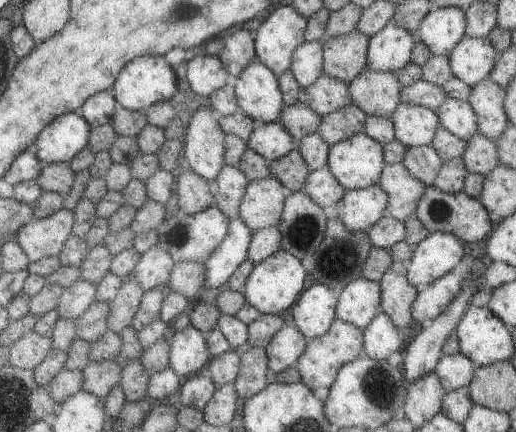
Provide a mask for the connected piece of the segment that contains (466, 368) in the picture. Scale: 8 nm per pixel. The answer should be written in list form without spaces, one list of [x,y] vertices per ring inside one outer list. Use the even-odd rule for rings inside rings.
[[[461,353],[441,356],[433,375],[439,379],[441,388],[447,393],[466,387],[473,378],[475,367]]]

